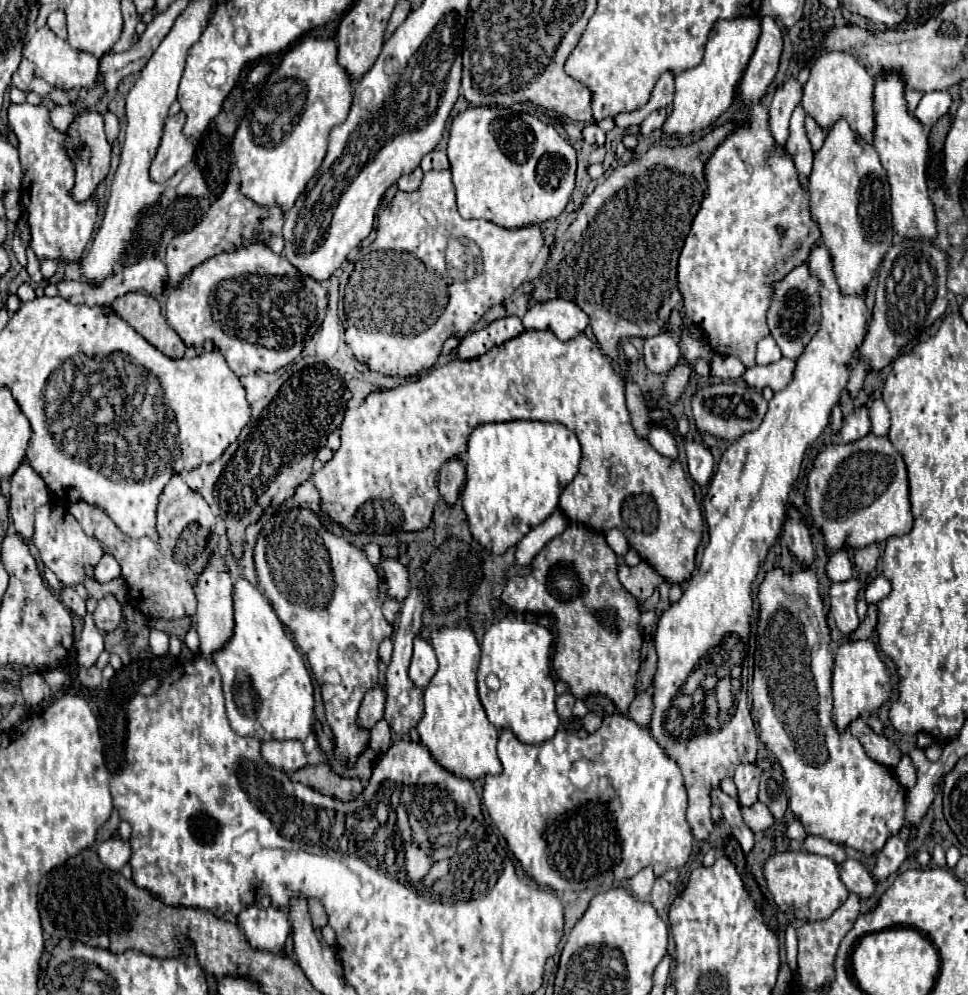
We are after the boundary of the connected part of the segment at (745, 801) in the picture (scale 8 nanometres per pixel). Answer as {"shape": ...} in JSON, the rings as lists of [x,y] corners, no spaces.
{"shape":[[[743,764],[737,768],[733,780],[737,786],[737,802],[741,808],[749,808],[753,806],[753,802],[757,802],[759,776],[761,776],[761,770],[755,764]]]}

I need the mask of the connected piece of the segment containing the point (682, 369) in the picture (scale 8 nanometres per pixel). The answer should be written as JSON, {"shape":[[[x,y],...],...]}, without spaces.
{"shape":[[[681,356],[677,366],[673,366],[673,370],[669,370],[665,384],[663,384],[663,394],[665,394],[665,400],[669,404],[677,404],[677,400],[681,398],[681,394],[687,388],[689,374],[691,374],[691,364],[685,356]]]}

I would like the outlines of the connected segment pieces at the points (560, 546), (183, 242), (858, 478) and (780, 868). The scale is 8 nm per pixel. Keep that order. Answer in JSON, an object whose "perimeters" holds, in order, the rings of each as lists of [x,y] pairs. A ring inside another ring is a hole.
{"perimeters":[[[[571,522],[567,530],[553,538],[529,564],[529,574],[511,576],[501,592],[501,602],[517,612],[549,612],[555,618],[557,638],[553,670],[577,700],[605,696],[615,704],[615,714],[627,716],[637,696],[637,672],[641,666],[643,634],[639,628],[641,610],[617,578],[615,552],[607,546],[605,536],[585,524]],[[557,564],[579,572],[583,592],[571,600],[561,600],[549,592],[547,576]]],[[[229,182],[227,188],[223,190],[223,194],[211,204],[205,218],[193,230],[183,232],[169,242],[167,256],[165,256],[169,286],[171,288],[181,286],[181,282],[189,276],[189,270],[193,270],[193,266],[199,266],[201,262],[207,262],[209,258],[213,258],[225,250],[235,250],[241,244],[261,242],[261,244],[267,244],[275,254],[281,254],[283,222],[285,222],[285,212],[281,210],[281,206],[277,206],[277,204],[269,206],[269,208],[257,206],[251,198],[245,198],[241,194],[237,182]]],[[[867,434],[853,444],[829,444],[825,446],[815,468],[809,472],[809,512],[815,524],[821,528],[825,542],[831,550],[853,546],[865,548],[873,542],[883,542],[889,536],[903,536],[913,526],[911,502],[909,502],[909,478],[901,454],[891,446],[889,438],[877,438]]],[[[781,852],[773,854],[765,864],[765,880],[767,888],[773,894],[775,904],[787,912],[793,910],[793,914],[799,920],[823,920],[829,918],[849,896],[849,890],[841,882],[837,874],[837,864],[831,858],[809,854],[809,852]]]]}

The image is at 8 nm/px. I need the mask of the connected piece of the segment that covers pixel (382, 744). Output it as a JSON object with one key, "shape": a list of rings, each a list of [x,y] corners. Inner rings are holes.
{"shape":[[[379,720],[373,728],[371,728],[371,738],[369,738],[369,748],[377,754],[385,754],[385,750],[389,750],[391,746],[391,738],[389,738],[389,724],[385,720]]]}

